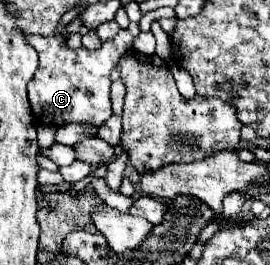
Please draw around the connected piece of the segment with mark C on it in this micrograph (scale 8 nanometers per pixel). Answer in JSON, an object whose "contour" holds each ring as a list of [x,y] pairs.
{"contour":[[[130,24],[126,30],[120,30],[112,42],[102,42],[100,50],[72,50],[62,38],[46,38],[40,34],[26,36],[26,40],[38,52],[40,58],[40,66],[28,82],[28,98],[36,120],[54,126],[62,126],[68,122],[88,122],[102,126],[112,116],[110,70],[118,64],[120,56],[132,46],[138,34],[138,24]]]}

